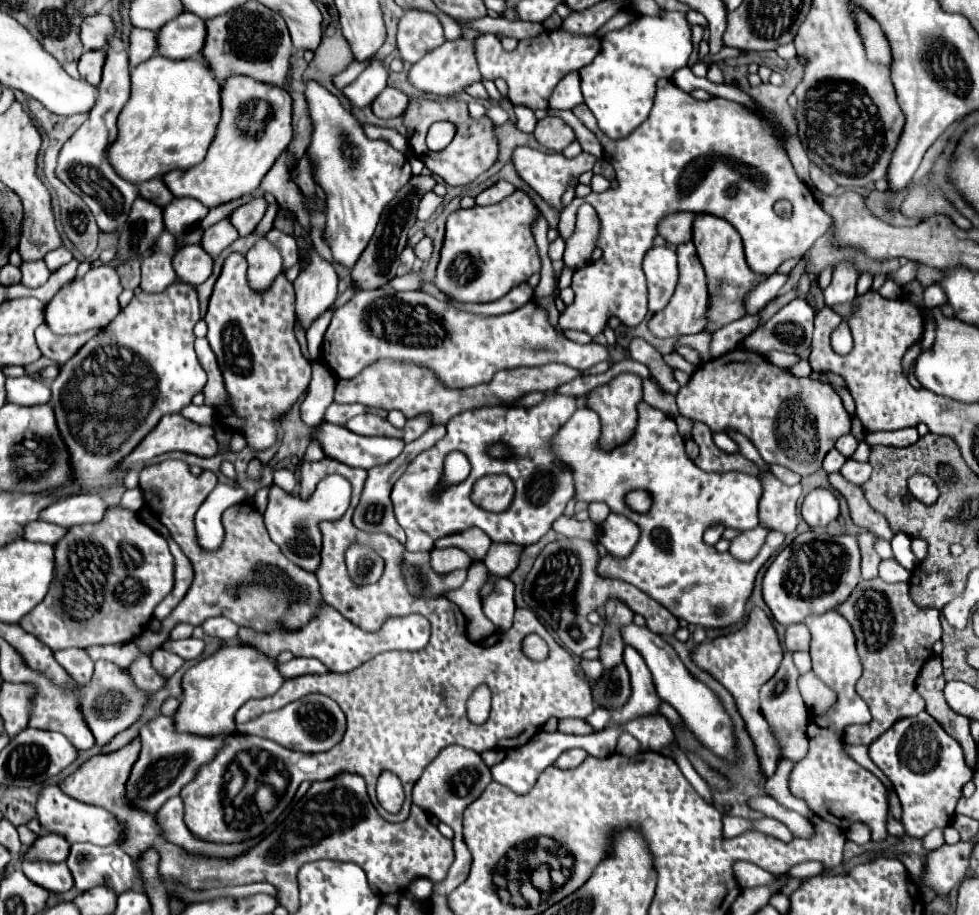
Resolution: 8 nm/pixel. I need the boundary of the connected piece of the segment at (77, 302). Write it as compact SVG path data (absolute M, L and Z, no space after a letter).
M93 267L89 273L85 273L81 279L73 279L57 291L57 295L49 301L45 309L45 321L57 335L77 335L95 327L109 325L117 313L119 307L119 295L123 287L119 283L119 275L111 267Z

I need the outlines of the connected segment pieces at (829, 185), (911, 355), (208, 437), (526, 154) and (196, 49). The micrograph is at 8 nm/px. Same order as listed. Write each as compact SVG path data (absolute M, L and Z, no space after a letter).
M811 163L811 181L821 193L831 195L837 191L837 183L833 183L833 179L829 179L829 175L825 175L815 163Z
M919 341L919 343L916 343L915 345L910 347L905 353L902 361L903 372L905 373L905 376L908 375L909 363L911 363L911 361L914 361L914 359L917 358L921 351L922 351L921 341Z
M165 415L159 425L141 441L141 445L123 461L123 469L129 467L129 465L135 465L135 463L145 463L157 455L163 455L163 453L169 453L169 451L185 451L185 453L193 453L197 457L213 457L217 455L221 449L219 449L219 443L215 439L215 427L213 425L197 425L181 415Z
M519 147L519 149L515 149L515 153L513 153L513 165L515 165L519 177L521 177L531 189L535 189L535 191L537 191L551 207L555 207L557 211L563 209L563 207L561 207L561 195L565 193L569 181L577 179L579 173L591 171L593 165L595 165L595 161L597 161L597 159L595 159L591 153L585 153L585 151L579 153L579 155L573 157L573 159L567 159L567 157L559 155L559 153L553 153L553 155L551 155L551 153L543 153L543 151L529 149L529 147Z
M185 11L177 19L163 25L157 33L157 55L169 59L189 59L197 57L203 49L207 35L205 19Z

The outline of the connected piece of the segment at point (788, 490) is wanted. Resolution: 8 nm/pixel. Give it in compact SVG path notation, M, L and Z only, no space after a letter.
M769 471L759 475L763 483L763 497L759 501L759 519L767 529L793 533L798 525L797 502L802 496L801 485L787 487Z

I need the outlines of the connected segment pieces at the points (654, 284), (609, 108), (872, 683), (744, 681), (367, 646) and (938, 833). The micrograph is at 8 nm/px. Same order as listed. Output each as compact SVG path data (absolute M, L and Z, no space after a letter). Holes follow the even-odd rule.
M653 247L643 259L643 271L649 287L649 311L661 311L677 285L677 255L669 247Z
M661 11L657 17L641 15L635 23L601 37L599 55L579 71L583 101L595 115L599 128L612 139L623 139L649 115L655 83L687 65L693 51L691 25L683 11Z
M883 579L861 581L857 591L853 591L851 597L837 607L837 611L851 623L853 633L857 637L857 653L863 663L863 675L857 681L857 693L869 705L873 715L871 723L867 725L847 727L843 731L843 741L849 745L871 745L895 721L913 717L925 709L923 697L915 691L915 677L921 671L923 663L933 655L931 649L933 641L941 639L939 611L921 609L919 605L913 605L907 583L891 585L885 583ZM929 637L931 637L931 647L929 647Z
M755 607L751 611L749 623L743 629L729 633L729 635L721 635L713 641L705 641L693 649L693 661L703 671L711 673L735 697L737 709L747 723L747 731L757 745L761 767L767 777L771 777L777 771L777 763L781 761L781 749L777 747L777 739L773 739L769 723L761 715L759 689L763 683L767 683L775 675L775 671L781 665L781 659L783 659L783 649L781 649L777 631L775 631L771 619L765 615L765 611L761 611L759 607Z
M323 605L317 617L305 625L301 631L273 631L273 633L257 633L253 629L241 627L237 639L239 643L251 643L253 647L261 649L269 657L277 657L281 651L291 651L295 657L315 657L319 659L329 671L333 673L349 673L363 665L365 661L373 659L377 653L389 651L389 649L405 649L405 651L417 651L423 649L429 641L429 621L423 615L407 615L399 619L387 619L381 631L369 633L353 625L349 619L345 619L337 609L331 605Z
M935 828L922 838L925 849L929 852L942 846L944 841L944 829Z

